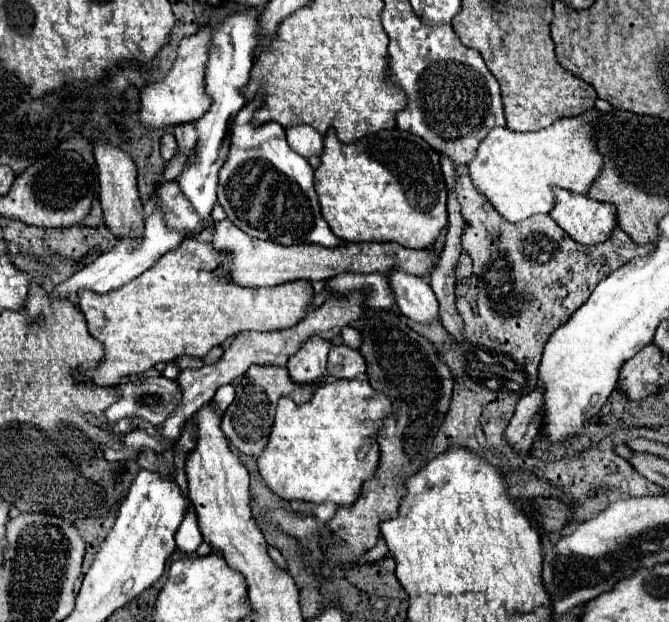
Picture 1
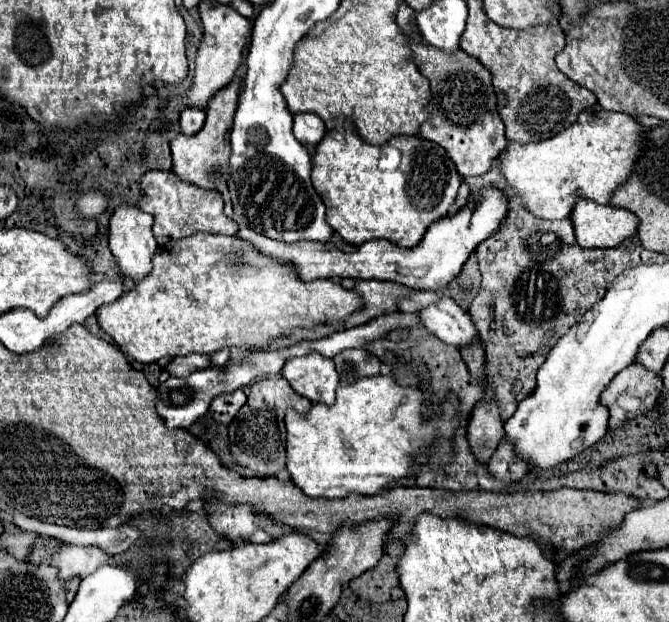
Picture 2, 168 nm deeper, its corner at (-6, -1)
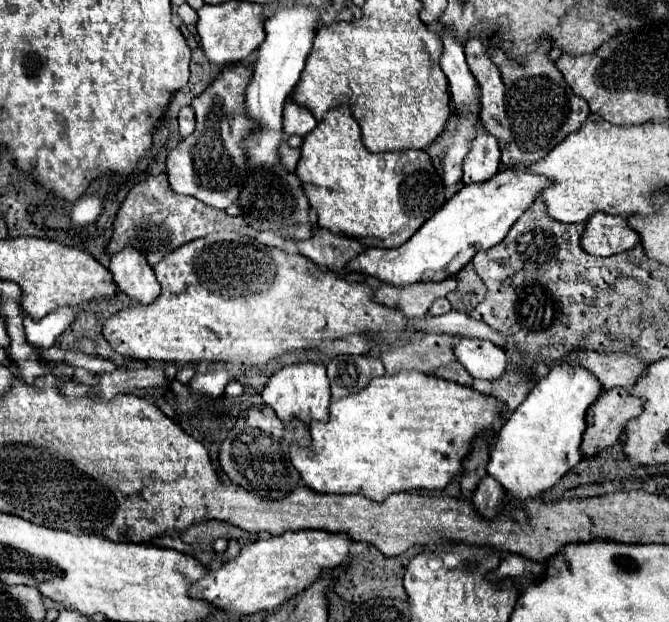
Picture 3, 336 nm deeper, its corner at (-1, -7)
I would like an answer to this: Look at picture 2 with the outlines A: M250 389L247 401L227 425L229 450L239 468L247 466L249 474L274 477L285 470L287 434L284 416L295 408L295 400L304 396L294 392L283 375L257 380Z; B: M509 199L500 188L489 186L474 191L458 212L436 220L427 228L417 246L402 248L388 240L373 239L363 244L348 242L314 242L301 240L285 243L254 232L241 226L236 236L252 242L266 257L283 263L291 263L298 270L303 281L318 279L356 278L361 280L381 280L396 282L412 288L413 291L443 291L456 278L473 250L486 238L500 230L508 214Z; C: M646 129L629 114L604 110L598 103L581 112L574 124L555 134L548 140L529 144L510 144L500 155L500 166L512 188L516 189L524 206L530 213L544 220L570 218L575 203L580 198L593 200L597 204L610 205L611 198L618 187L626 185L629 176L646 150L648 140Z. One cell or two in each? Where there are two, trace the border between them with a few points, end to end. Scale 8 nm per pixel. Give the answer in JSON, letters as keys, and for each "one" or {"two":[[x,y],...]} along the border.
{"A":"one","B":"one","C":"one"}

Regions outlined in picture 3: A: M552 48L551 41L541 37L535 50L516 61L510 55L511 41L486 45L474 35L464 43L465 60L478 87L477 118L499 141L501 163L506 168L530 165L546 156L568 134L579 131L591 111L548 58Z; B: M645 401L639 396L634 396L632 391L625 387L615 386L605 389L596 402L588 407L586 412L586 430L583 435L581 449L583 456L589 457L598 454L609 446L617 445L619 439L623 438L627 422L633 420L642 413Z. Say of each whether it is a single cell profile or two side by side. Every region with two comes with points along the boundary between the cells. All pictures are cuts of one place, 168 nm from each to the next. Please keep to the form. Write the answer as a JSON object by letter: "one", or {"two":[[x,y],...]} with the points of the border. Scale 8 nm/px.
{"A":"one","B":"one"}

